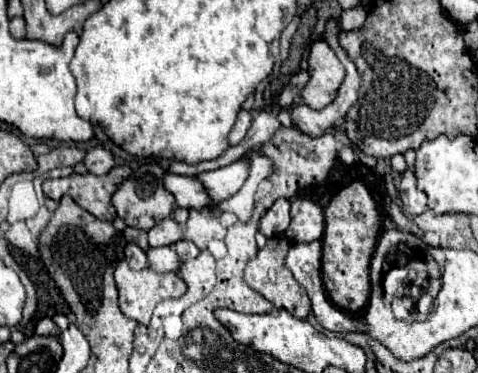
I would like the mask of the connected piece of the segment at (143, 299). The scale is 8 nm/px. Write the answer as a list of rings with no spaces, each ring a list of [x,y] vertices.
[[[121,261],[115,269],[115,281],[117,281],[117,289],[119,289],[119,307],[121,313],[135,319],[139,325],[147,325],[151,321],[153,309],[159,301],[169,299],[169,297],[181,297],[187,291],[187,285],[183,283],[181,277],[177,277],[177,273],[157,273],[153,269],[141,269],[141,271],[133,271],[125,261]]]

